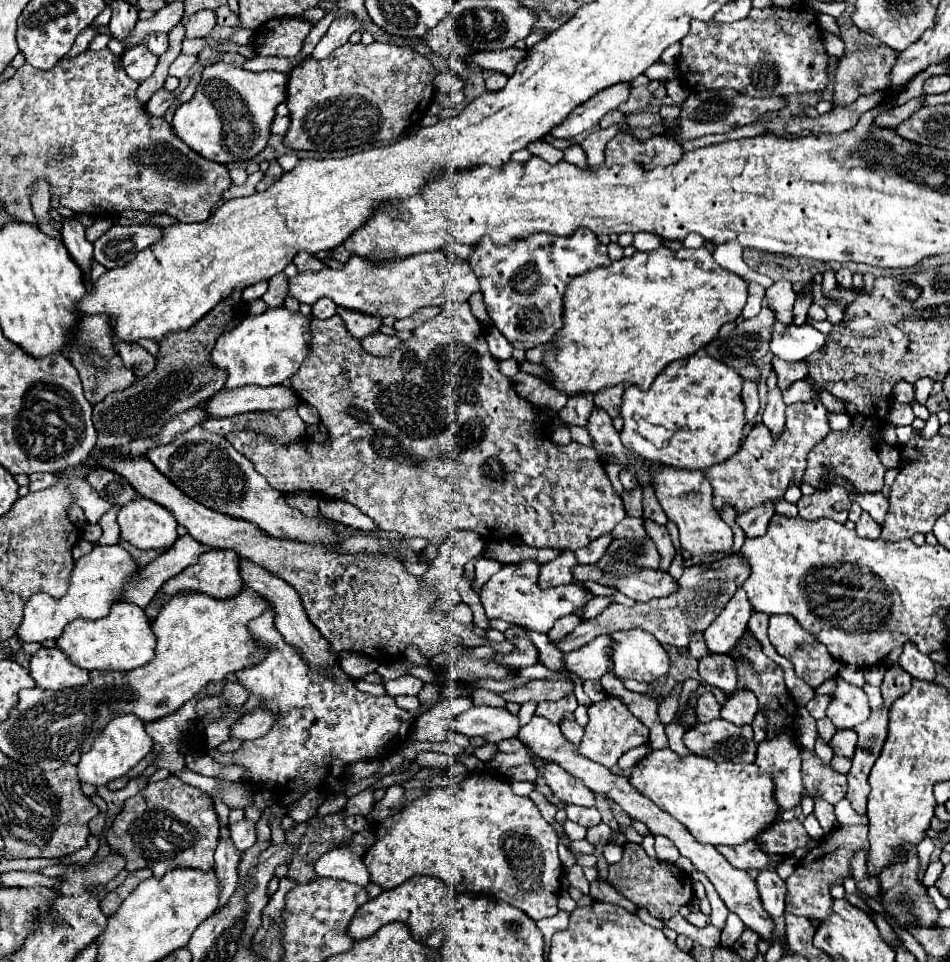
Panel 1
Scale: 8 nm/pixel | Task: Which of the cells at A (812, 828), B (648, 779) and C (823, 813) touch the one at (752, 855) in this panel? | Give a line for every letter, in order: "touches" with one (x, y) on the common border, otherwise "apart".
A: apart
B: touches (735, 844)
C: apart

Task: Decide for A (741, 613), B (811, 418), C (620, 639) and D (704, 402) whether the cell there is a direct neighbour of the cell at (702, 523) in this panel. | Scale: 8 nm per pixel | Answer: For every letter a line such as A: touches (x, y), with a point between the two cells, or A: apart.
A: apart
B: touches (711, 493)
C: apart
D: touches (675, 467)

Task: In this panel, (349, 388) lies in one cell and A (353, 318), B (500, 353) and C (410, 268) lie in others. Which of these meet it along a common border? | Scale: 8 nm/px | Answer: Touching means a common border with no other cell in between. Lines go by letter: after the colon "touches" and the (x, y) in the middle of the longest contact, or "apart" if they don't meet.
A: touches (346, 328)
B: touches (488, 348)
C: touches (454, 302)

